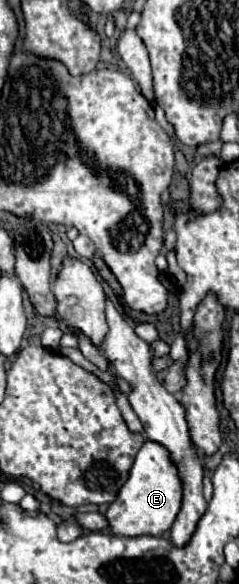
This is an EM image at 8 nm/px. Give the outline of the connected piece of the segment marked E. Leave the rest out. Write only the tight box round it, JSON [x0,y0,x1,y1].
[106,439,182,537]

